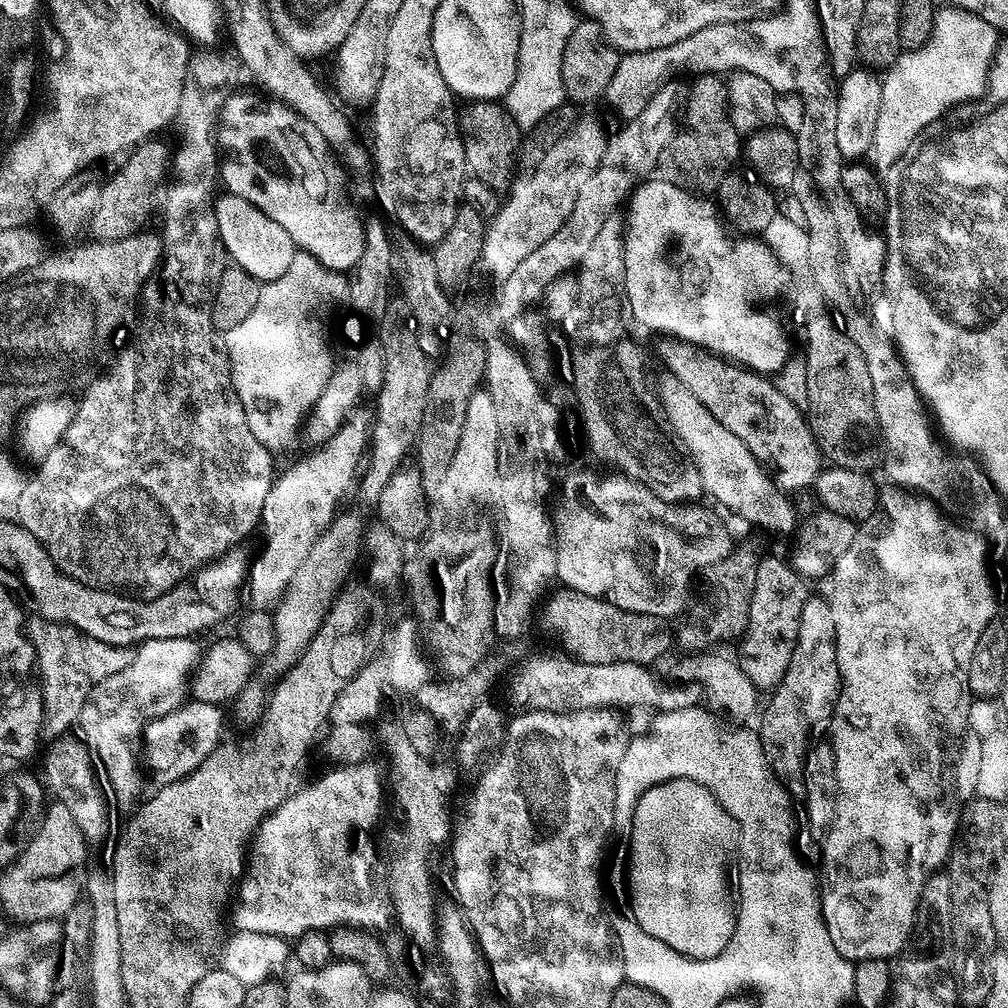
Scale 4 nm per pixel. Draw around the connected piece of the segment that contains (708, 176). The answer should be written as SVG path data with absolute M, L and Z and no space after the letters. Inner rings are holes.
M716 74L695 77L682 104L682 127L656 160L659 179L687 192L712 194L724 176L733 171L732 163L740 156L741 133L728 117L728 90L725 81Z

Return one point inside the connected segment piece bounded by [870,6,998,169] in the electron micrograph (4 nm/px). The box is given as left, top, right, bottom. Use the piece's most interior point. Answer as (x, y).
(951, 68)

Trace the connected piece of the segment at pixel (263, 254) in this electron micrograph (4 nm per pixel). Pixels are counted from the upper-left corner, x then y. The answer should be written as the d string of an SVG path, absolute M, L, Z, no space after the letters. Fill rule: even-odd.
M220 194L215 197L214 203L220 241L224 244L227 259L235 267L246 270L246 274L250 274L255 280L267 282L282 278L282 274L286 274L289 269L294 253L290 234L286 234L286 230L282 230L282 226L274 222L272 215L262 214L262 210L246 202L246 198Z

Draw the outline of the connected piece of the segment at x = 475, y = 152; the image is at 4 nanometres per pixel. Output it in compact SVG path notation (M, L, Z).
M481 100L467 103L468 105L464 110L459 111L459 128L460 136L463 142L463 148L465 152L465 160L467 169L480 180L486 182L488 186L497 192L505 191L512 181L512 174L510 174L512 168L512 158L514 150L518 146L520 137L522 137L522 131L515 123L513 117L509 115L505 107L497 101Z

